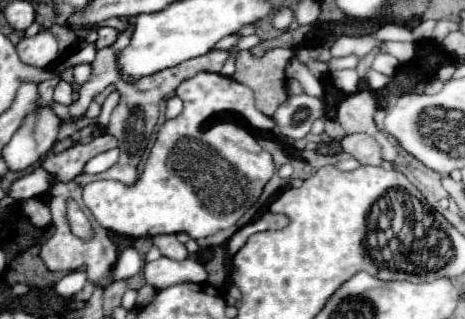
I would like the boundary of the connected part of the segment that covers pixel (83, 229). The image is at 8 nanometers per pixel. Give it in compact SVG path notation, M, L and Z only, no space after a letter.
M70 202L68 218L70 218L72 232L74 232L76 236L80 236L80 238L90 238L90 236L92 236L92 226L90 226L88 218L82 214L82 210L76 206L76 202Z

